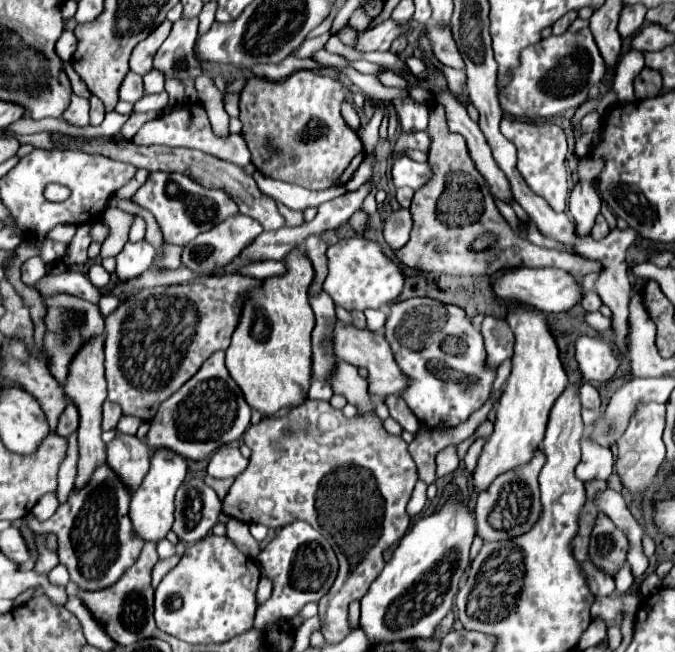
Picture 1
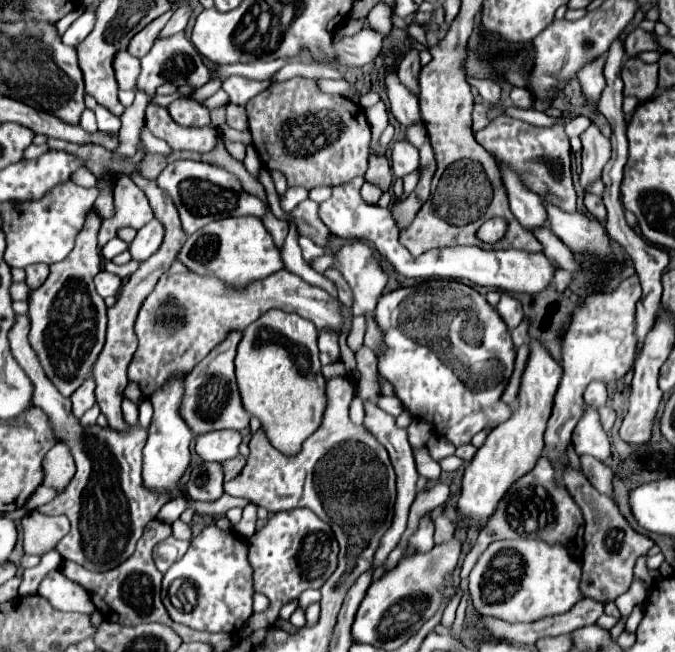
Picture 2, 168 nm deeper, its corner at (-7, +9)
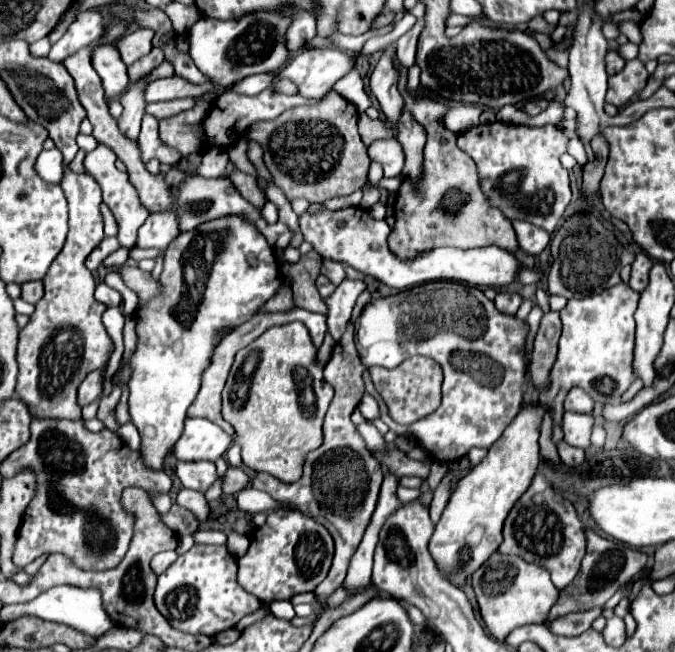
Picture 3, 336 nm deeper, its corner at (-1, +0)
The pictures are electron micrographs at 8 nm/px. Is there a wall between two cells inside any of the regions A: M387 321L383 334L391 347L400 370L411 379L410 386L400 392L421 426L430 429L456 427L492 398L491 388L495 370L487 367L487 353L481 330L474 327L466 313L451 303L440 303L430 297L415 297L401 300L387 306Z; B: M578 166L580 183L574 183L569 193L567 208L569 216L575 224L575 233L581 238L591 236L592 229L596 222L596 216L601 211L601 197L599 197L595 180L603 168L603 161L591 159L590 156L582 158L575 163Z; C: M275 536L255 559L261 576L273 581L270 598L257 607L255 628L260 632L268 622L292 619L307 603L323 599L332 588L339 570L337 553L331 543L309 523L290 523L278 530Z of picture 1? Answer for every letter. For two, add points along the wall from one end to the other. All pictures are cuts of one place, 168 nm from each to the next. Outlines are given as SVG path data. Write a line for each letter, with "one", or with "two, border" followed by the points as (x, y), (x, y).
A: one
B: one
C: one

